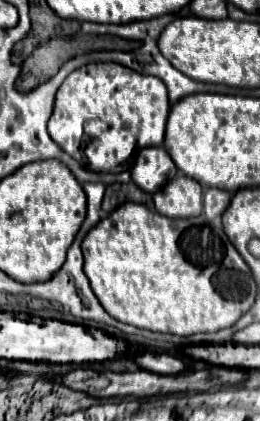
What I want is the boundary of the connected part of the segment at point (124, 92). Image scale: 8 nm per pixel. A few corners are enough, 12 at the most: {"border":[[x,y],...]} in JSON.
{"border":[[116,62],[74,70],[48,132],[90,170],[162,146],[168,92]]}

